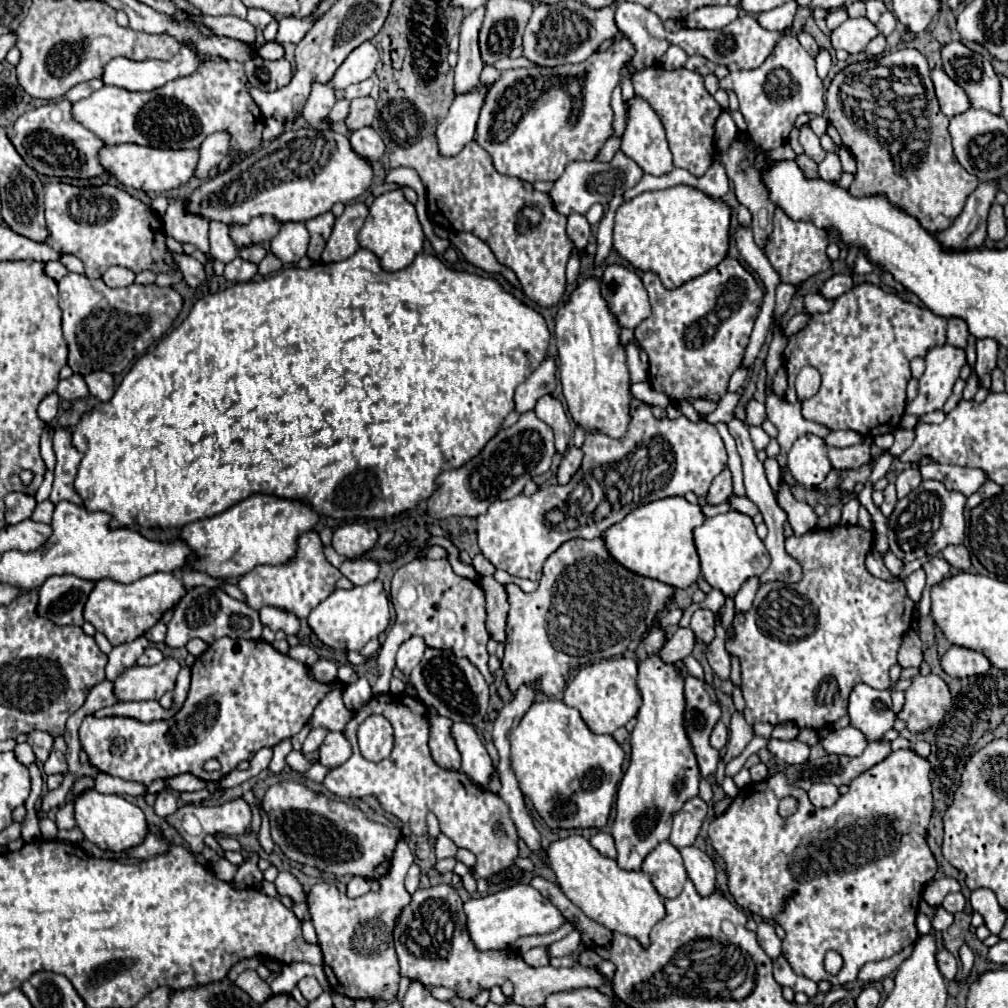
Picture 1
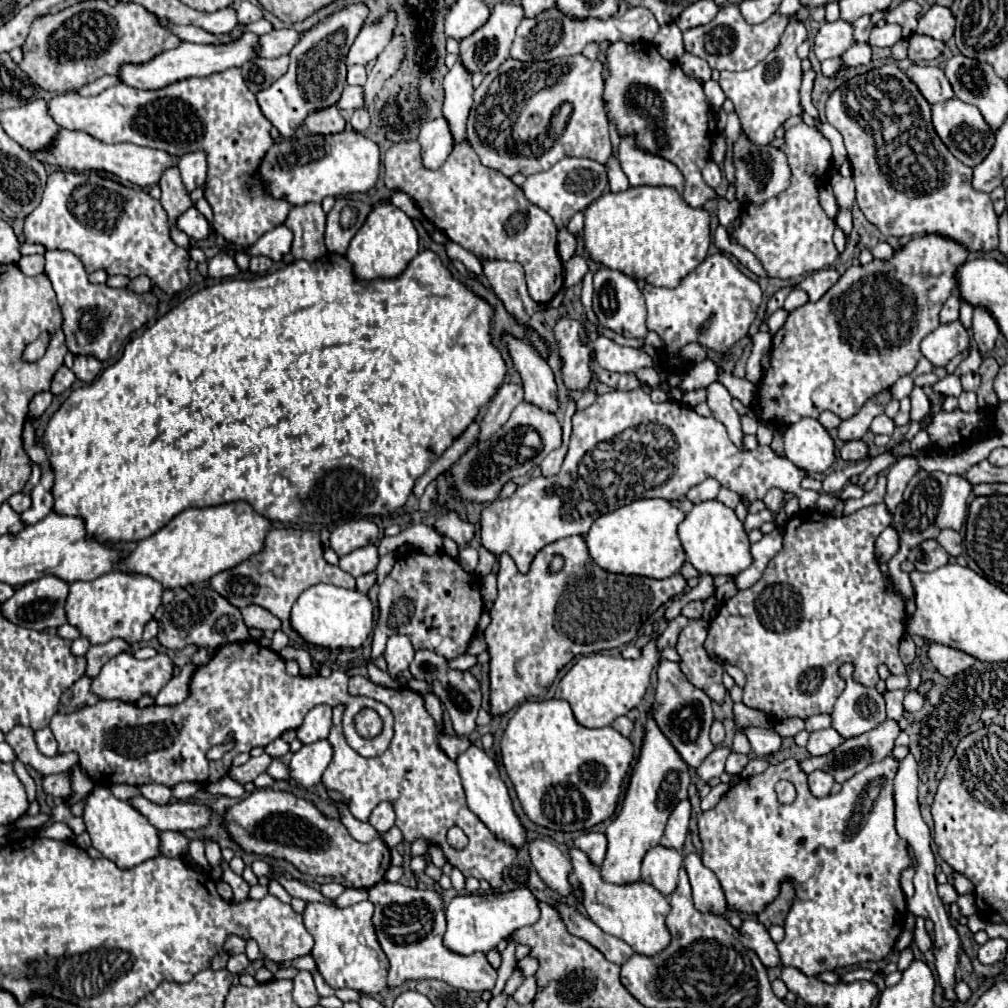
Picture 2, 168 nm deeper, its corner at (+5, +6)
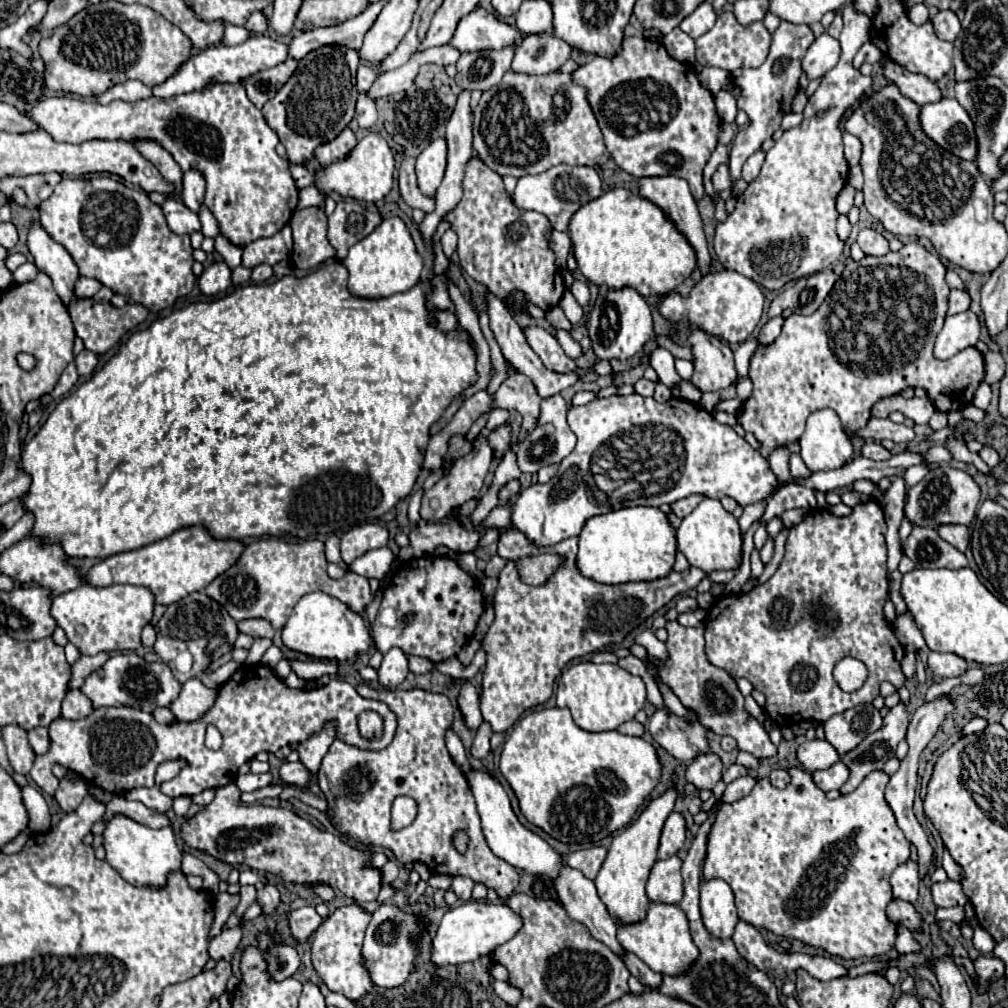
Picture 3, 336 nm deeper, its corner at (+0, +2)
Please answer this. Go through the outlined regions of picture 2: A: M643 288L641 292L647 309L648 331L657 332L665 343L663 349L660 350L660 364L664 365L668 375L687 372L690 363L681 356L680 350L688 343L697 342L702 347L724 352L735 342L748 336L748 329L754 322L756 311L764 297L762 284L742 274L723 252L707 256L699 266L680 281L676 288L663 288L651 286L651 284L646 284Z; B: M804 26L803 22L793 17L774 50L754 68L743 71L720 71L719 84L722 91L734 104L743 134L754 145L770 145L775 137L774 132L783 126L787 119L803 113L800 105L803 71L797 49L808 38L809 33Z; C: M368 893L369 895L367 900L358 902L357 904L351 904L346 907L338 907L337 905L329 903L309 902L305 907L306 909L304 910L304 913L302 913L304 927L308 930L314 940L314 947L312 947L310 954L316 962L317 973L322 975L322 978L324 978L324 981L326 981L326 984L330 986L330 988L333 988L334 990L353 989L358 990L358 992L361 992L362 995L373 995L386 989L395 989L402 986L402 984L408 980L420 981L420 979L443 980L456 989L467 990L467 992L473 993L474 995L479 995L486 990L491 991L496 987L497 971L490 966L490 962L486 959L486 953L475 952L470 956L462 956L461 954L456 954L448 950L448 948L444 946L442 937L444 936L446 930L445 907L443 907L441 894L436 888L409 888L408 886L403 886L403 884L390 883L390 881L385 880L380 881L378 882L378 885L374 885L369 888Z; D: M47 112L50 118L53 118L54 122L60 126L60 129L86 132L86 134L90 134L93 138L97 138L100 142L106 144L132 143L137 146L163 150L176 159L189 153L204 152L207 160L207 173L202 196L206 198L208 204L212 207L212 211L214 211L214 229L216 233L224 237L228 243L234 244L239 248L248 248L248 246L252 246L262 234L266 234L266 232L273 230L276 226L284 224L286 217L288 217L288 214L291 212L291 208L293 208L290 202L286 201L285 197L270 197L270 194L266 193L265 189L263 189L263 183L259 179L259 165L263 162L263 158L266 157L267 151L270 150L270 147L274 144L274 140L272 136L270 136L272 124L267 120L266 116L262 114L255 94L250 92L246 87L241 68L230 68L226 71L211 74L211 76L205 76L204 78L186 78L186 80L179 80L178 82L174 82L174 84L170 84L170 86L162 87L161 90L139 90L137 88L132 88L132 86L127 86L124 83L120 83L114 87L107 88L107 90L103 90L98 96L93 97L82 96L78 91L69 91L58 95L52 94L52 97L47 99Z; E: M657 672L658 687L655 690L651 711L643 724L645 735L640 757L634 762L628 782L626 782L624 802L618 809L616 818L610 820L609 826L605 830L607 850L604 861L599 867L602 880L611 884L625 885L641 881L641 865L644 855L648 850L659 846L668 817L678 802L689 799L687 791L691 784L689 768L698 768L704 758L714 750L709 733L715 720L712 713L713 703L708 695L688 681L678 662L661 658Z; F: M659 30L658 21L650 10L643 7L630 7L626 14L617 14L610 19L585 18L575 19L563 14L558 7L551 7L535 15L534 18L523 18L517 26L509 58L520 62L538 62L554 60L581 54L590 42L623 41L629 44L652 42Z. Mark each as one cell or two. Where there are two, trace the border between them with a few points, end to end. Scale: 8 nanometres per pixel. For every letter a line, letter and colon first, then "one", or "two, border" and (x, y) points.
A: one
B: one
C: two, border (369, 898), (373, 905), (371, 921), (375, 937), (388, 963), (388, 988)
D: one
E: two, border (650, 712), (657, 727), (689, 767)
F: one

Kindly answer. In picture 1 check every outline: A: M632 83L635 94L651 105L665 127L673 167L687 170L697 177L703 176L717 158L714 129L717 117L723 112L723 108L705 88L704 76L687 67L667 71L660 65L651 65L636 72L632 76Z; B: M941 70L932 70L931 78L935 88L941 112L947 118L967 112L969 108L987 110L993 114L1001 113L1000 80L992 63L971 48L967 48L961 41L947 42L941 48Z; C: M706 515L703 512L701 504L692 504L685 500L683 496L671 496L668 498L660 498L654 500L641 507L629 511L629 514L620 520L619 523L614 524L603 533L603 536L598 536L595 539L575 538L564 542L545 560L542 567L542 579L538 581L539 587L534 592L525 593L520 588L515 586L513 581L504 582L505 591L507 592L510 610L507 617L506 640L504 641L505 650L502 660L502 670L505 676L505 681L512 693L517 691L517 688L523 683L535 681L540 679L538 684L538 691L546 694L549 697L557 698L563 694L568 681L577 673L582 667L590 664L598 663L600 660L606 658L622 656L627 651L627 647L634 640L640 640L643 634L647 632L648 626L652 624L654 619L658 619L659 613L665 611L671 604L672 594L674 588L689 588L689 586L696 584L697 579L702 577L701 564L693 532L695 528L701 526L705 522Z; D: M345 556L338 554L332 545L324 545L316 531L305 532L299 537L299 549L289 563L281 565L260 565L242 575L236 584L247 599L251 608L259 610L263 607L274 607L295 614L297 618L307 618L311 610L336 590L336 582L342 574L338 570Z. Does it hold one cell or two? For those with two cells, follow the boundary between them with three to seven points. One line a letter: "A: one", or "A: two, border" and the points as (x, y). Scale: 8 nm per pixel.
A: one
B: two, border (941, 69), (965, 92), (972, 106)
C: two, border (602, 536), (608, 551), (628, 569), (646, 577), (658, 579), (673, 588)
D: two, border (324, 545), (322, 547), (324, 558), (337, 568)

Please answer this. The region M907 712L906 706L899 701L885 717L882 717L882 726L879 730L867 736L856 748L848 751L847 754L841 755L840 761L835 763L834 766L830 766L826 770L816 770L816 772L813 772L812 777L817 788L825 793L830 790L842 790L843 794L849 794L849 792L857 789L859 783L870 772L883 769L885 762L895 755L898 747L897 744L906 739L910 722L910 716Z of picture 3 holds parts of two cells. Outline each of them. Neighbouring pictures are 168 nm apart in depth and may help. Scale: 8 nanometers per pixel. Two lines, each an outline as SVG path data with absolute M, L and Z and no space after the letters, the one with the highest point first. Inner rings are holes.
M899 701L896 706L891 708L891 711L882 717L882 726L867 736L856 748L847 752L847 754L841 755L840 762L848 768L848 780L845 782L843 787L843 794L849 794L853 790L857 789L859 783L862 782L863 778L869 775L873 770L881 770L885 765L885 762L895 755L895 751L899 742L906 739L907 729L910 722L910 716L907 713L906 706Z
M840 761L826 770L816 770L812 773L815 785L825 793L830 790L843 790L848 775L848 768Z

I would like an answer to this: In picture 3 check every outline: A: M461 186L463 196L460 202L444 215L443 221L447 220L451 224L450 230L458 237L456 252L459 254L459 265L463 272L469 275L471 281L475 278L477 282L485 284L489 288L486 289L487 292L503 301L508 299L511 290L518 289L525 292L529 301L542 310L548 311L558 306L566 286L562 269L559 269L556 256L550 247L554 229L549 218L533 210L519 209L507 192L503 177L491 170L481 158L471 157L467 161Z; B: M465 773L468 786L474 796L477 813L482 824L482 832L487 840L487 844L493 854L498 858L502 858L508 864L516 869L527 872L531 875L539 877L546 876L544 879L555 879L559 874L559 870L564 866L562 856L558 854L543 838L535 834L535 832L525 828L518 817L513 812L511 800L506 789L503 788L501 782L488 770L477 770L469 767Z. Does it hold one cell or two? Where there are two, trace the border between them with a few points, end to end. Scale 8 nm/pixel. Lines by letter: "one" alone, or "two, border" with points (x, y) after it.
A: one
B: one

